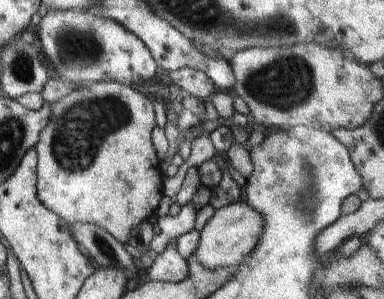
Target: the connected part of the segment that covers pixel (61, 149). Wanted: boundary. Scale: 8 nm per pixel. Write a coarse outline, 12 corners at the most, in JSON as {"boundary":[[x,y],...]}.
{"boundary":[[116,81],[50,105],[40,203],[128,245],[157,213],[153,101]]}

